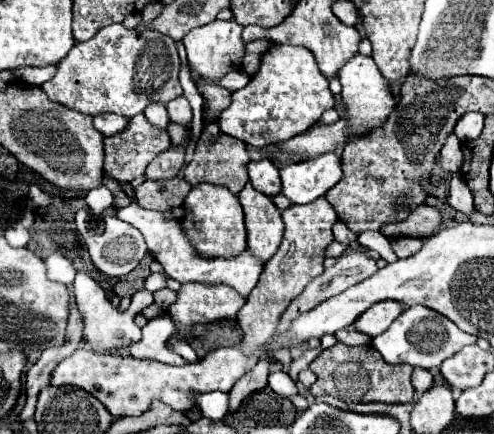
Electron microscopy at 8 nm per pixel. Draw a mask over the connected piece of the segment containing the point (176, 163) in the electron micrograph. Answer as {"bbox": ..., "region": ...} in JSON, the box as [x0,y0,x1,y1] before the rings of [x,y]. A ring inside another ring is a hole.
{"bbox":[144,147,184,181],"region":[[[170,147],[168,151],[160,153],[144,173],[144,179],[148,181],[160,181],[160,179],[172,179],[180,173],[184,165],[184,147]]]}

